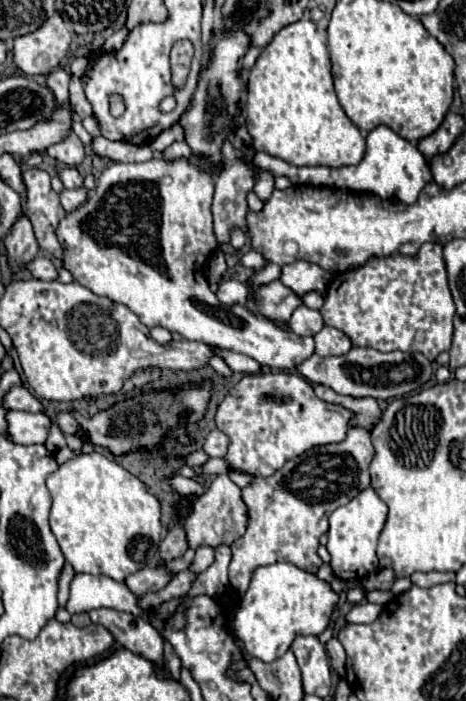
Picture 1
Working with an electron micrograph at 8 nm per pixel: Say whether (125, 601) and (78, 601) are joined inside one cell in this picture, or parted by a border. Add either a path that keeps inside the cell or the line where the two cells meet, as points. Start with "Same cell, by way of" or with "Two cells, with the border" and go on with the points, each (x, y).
Same cell, by way of (114, 590)

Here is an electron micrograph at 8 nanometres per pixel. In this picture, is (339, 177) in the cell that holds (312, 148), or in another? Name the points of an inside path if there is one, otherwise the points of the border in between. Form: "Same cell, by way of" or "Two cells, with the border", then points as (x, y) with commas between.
Two cells, with the border (274, 158), (280, 158), (289, 164), (300, 167), (328, 166), (338, 168), (359, 164), (365, 155), (366, 148)

